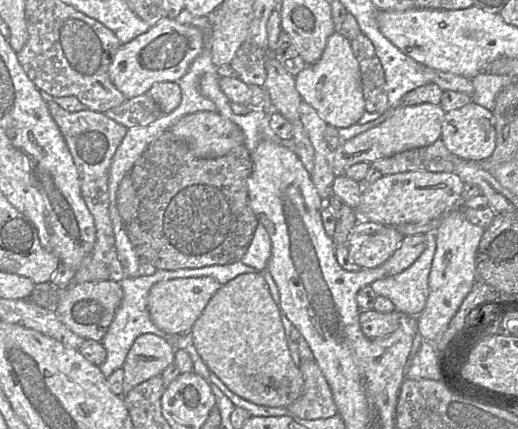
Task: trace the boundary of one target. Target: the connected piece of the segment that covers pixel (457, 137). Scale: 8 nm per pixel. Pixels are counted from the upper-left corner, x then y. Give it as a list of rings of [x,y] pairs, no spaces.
[[[471,101],[445,113],[440,139],[452,154],[462,160],[489,158],[496,145],[492,112]]]

